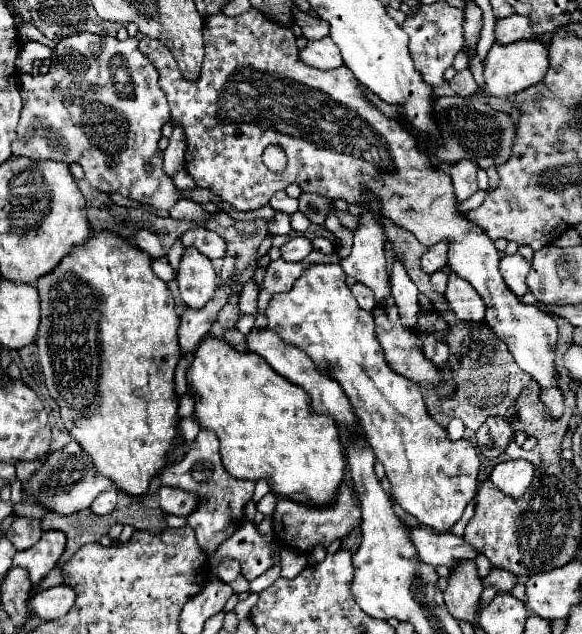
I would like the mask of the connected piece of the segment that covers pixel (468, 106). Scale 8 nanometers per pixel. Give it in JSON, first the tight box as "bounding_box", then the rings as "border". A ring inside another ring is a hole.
{"bounding_box":[434,95,516,169],"border":[[[454,95],[438,97],[434,101],[434,119],[444,139],[444,147],[436,151],[436,157],[442,163],[452,165],[458,159],[474,159],[480,169],[488,169],[506,163],[510,157],[510,149],[516,139],[516,125],[512,123],[510,115],[490,109],[486,103],[480,103],[474,97],[462,99]]]}

